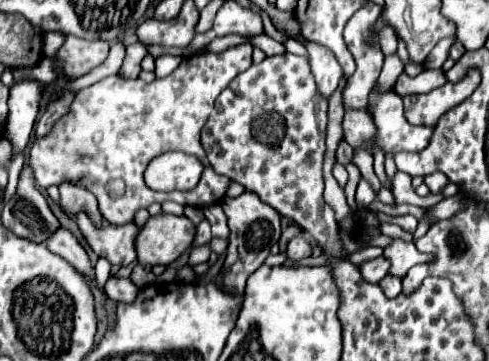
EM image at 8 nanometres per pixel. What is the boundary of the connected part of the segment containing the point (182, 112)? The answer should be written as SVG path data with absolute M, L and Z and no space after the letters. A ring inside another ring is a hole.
M242 43L236 47L230 47L220 53L196 53L186 59L182 59L180 67L164 77L164 79L154 79L152 83L144 83L142 79L124 79L120 75L106 77L82 91L76 93L70 113L64 115L52 129L52 133L44 139L36 139L30 151L30 169L34 171L34 179L40 187L50 187L50 185L60 185L64 179L84 185L90 189L98 203L102 217L114 225L124 225L134 219L134 213L138 209L146 209L152 203L162 203L164 199L176 201L180 205L194 205L194 207L208 207L220 199L224 199L232 179L214 173L210 167L206 153L200 145L200 131L210 117L214 109L214 101L222 89L230 85L230 81L246 71L252 65L252 45ZM164 151L184 151L188 155L198 155L198 159L204 165L202 177L198 185L190 191L172 191L172 193L160 193L160 191L150 191L150 187L144 183L144 171L150 159Z

